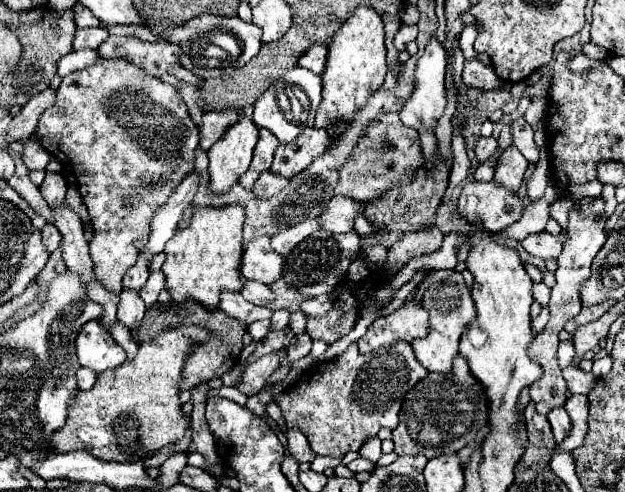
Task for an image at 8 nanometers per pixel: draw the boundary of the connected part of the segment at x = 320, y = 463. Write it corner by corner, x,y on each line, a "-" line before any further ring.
316,456
316,458
311,462
310,468
315,472
322,473
325,469
329,467
335,468
339,464
341,464
341,461
338,459
333,459
327,456

